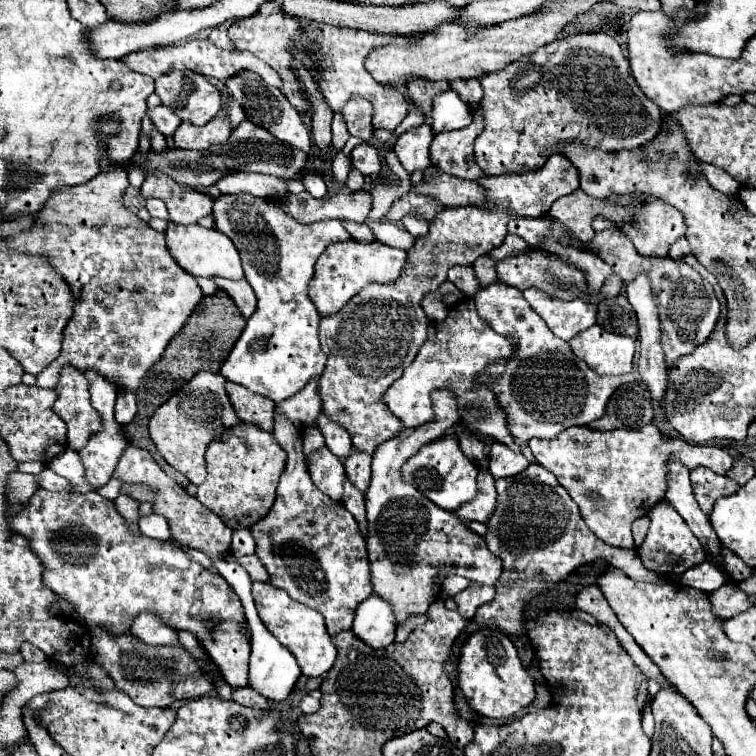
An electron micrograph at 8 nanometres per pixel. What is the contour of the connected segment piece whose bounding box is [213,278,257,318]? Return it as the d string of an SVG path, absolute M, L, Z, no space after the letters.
M213 278L213 280L221 290L225 290L231 296L231 300L237 304L239 312L245 318L249 318L255 312L257 300L255 300L255 294L253 294L251 286L247 284L247 280L227 280L227 278Z

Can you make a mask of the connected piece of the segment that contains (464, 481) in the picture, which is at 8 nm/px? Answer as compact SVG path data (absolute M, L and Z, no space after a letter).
M449 434L423 446L415 456L411 456L403 466L403 478L411 482L433 504L449 512L457 510L477 496L477 468L465 458L465 454L459 450L457 440Z

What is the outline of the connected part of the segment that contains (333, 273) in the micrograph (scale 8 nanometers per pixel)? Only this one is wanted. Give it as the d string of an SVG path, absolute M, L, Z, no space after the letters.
M347 240L347 242L327 246L327 250L319 256L315 264L315 276L309 286L309 298L317 306L321 316L337 314L355 294L359 294L359 290L363 290L363 286L369 286L371 282L375 284L397 282L397 278L403 272L405 258L407 254L403 250L395 250L379 242L363 244L363 242Z

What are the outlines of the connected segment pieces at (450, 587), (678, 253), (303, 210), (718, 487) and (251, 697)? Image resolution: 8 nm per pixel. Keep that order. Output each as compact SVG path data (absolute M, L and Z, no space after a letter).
M447 576L447 578L443 580L443 590L445 590L447 594L457 594L457 592L465 590L469 584L471 584L471 580L467 580L467 578L463 578L463 576Z
M679 238L673 246L671 246L671 258L675 260L683 260L685 256L691 254L691 248L689 248L689 242L685 238Z
M339 192L333 196L325 196L321 200L315 200L311 194L287 194L281 200L281 206L287 214L291 214L295 220L303 224L321 222L329 218L337 220L353 220L353 222L365 222L371 208L371 194L361 192Z
M697 466L695 470L691 470L691 486L693 486L693 494L701 506L701 510L709 516L715 502L719 498L725 498L727 494L735 494L735 490L741 490L741 486L727 478L727 476L719 476L713 474L711 470Z
M243 686L243 688L235 688L233 690L233 702L243 704L243 706L253 706L253 708L269 708L267 698L263 698L261 694L255 694L255 690L251 690L251 686Z

